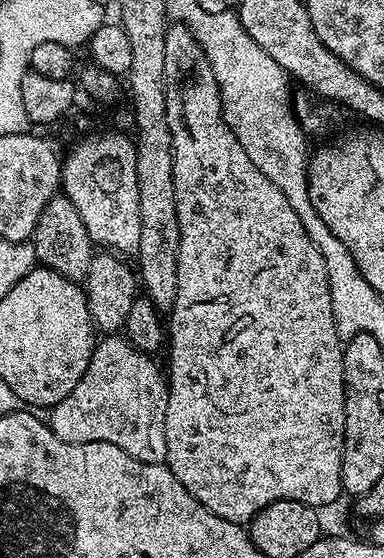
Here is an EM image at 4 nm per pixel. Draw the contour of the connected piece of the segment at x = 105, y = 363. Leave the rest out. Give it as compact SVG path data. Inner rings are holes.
M120 334L98 338L79 385L48 412L47 422L55 437L68 443L107 441L107 445L119 445L135 461L165 463L169 385L162 368L157 368L157 361L132 347Z

